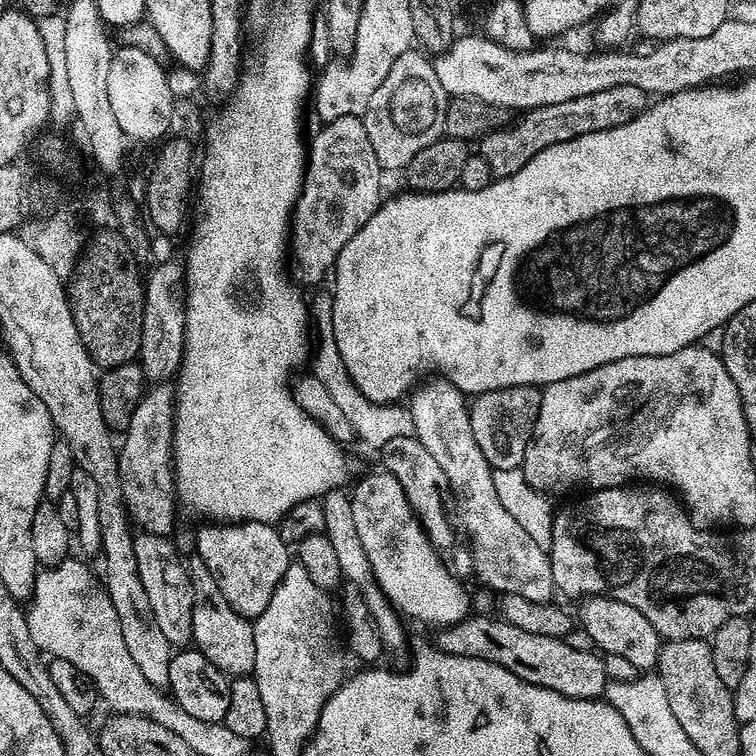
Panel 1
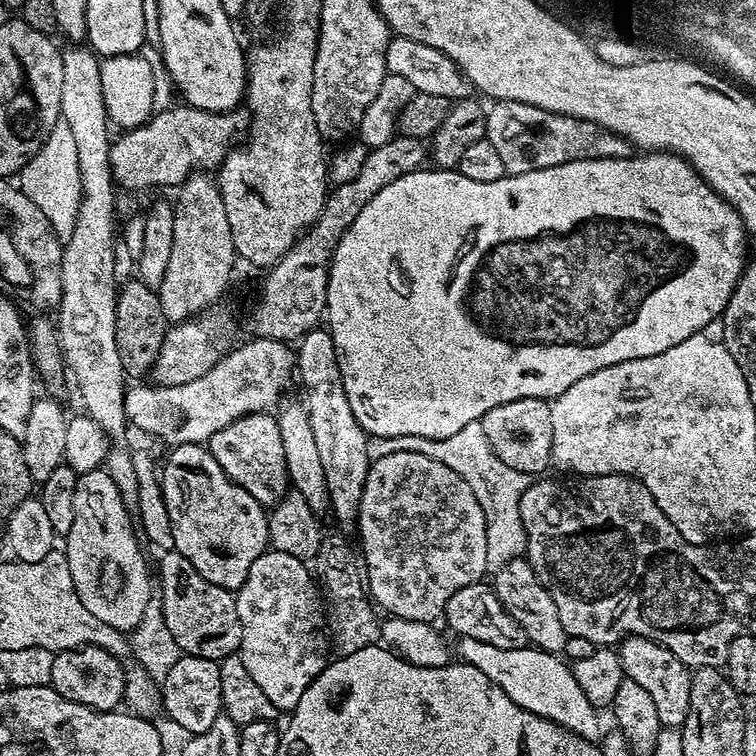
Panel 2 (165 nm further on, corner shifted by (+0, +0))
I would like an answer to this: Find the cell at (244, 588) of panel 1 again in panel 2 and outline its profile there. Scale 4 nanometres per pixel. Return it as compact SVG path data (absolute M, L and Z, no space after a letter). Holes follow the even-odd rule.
M177 444L163 457L162 471L159 473L161 492L165 498L166 511L170 516L170 527L174 536L174 549L181 552L194 566L206 582L235 590L246 582L254 558L258 558L269 547L268 512L265 505L259 504L242 486L238 486L224 473L222 466L203 444Z

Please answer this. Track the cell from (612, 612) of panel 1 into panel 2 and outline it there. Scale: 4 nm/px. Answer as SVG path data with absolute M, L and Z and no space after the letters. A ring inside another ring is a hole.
M626 636L618 645L620 665L625 677L638 686L644 687L650 694L654 706L658 706L658 718L665 729L681 729L690 714L690 682L692 672L666 646L641 636Z

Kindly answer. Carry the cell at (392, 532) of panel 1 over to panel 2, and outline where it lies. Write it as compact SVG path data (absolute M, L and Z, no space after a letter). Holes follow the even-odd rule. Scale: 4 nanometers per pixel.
M464 636L456 642L455 655L463 663L482 670L482 674L486 674L490 682L506 690L509 698L518 702L522 710L530 710L530 714L538 714L585 740L595 741L601 735L600 720L596 717L599 716L598 709L592 705L590 698L586 698L586 694L582 694L578 678L574 678L571 667L557 653L543 652L540 648L531 646L522 649L496 649L486 642Z

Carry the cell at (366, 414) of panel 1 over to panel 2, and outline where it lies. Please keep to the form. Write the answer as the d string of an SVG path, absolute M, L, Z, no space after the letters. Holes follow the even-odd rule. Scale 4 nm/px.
M479 420L470 422L470 426L462 426L462 430L458 430L458 434L450 434L450 438L431 440L417 436L395 436L394 438L374 436L369 439L368 448L371 461L399 451L417 451L418 454L428 455L435 461L450 467L466 480L482 508L482 514L485 515L488 543L492 545L488 550L489 565L499 570L509 560L525 555L526 534L520 517L520 503L522 494L526 494L530 483L529 473L514 470L514 466L506 466L506 462L502 462L502 458L494 454L490 442L486 442L486 430L482 430Z

